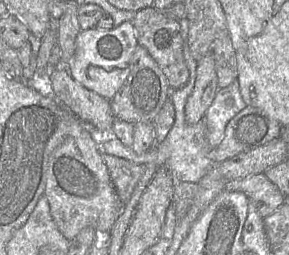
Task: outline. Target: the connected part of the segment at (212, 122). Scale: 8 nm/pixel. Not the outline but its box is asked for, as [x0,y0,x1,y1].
[205,79,247,150]

